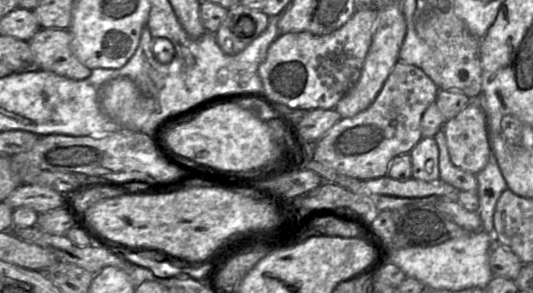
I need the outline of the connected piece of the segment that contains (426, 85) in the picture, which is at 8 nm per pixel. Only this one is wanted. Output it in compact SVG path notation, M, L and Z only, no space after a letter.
M397 61L383 87L373 103L365 110L350 118L342 118L312 145L312 159L330 166L340 174L360 180L375 179L387 175L393 159L401 154L409 153L423 138L420 123L426 108L435 102L439 88L418 67Z

